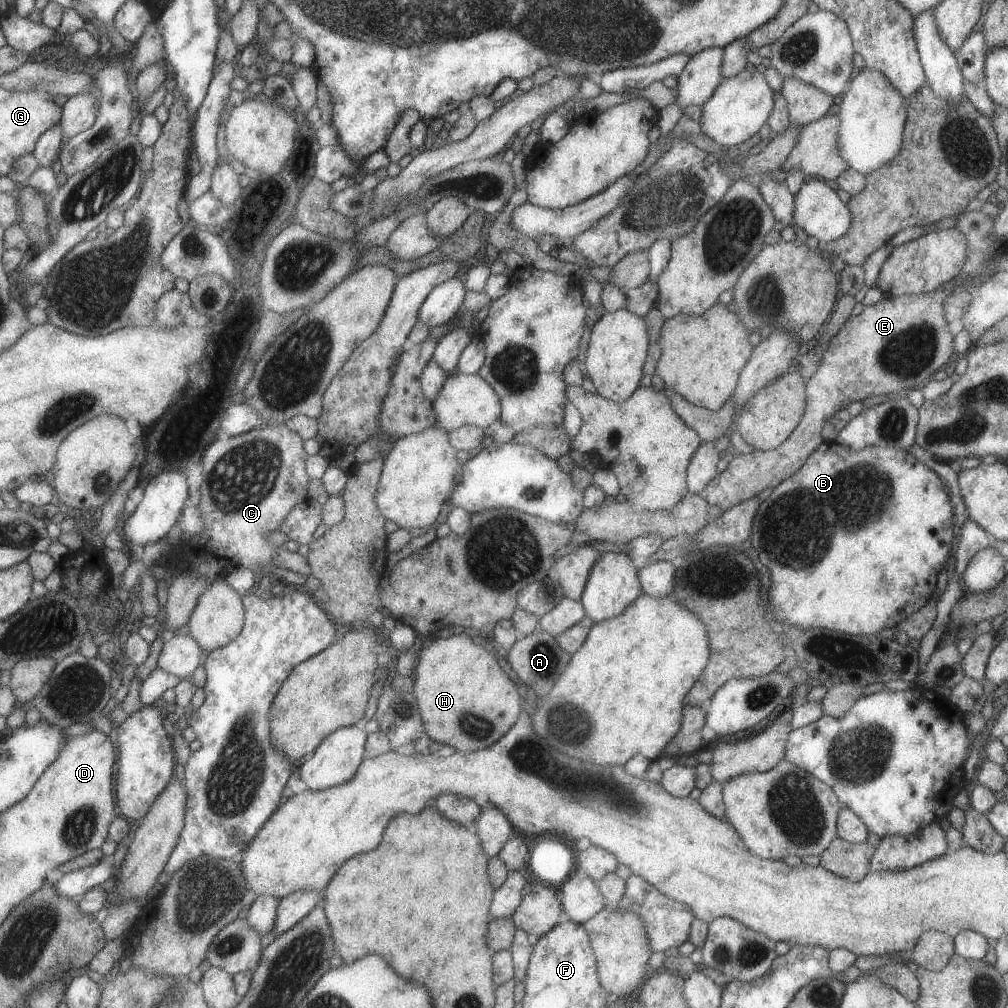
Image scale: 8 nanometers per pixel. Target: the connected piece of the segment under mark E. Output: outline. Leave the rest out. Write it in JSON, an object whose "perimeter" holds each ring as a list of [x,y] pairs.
{"perimeter":[[[949,288],[935,289],[925,294],[883,297],[873,305],[863,307],[857,315],[849,315],[841,328],[828,340],[826,351],[816,373],[805,381],[806,405],[803,416],[793,432],[774,449],[762,451],[754,449],[747,454],[734,452],[733,458],[720,474],[715,475],[701,492],[701,496],[711,507],[726,511],[732,506],[751,497],[756,497],[765,488],[775,488],[785,478],[796,473],[805,459],[821,444],[821,427],[839,408],[846,408],[851,402],[862,401],[866,396],[896,396],[900,390],[921,387],[949,360],[953,350],[953,336],[947,327],[944,315],[944,301],[953,294]]]}

